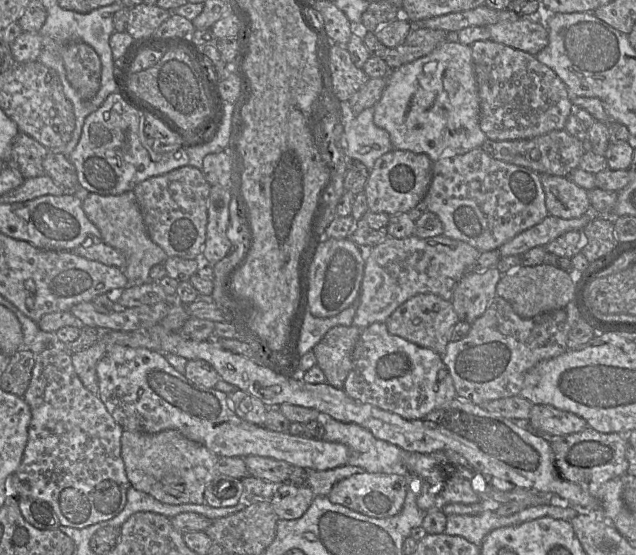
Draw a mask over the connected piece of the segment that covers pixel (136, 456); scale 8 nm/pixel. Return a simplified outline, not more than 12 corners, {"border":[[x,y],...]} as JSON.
{"border":[[175,429],[124,430],[132,487],[204,504],[219,458]]}

